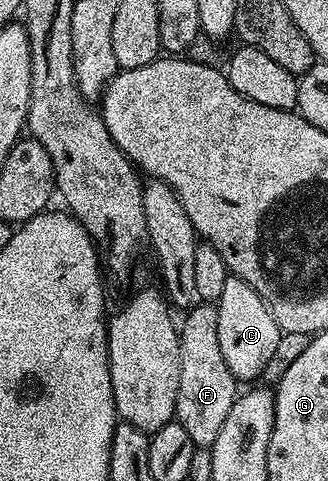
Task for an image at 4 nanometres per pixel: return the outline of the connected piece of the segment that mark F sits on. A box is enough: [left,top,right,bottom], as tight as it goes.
[176,301,236,448]

